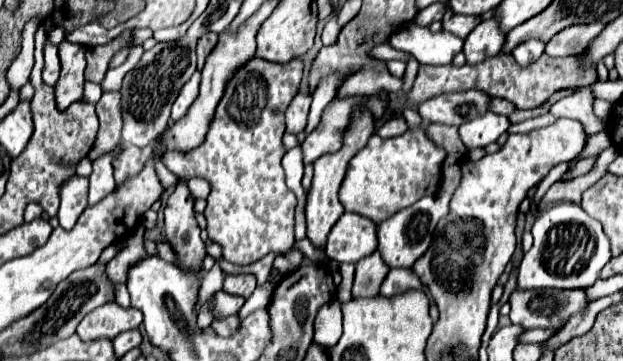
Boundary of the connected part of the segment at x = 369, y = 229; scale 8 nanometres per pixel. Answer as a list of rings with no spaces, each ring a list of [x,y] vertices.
[[[344,213],[328,233],[328,257],[340,263],[356,263],[376,249],[376,223],[356,213]]]

